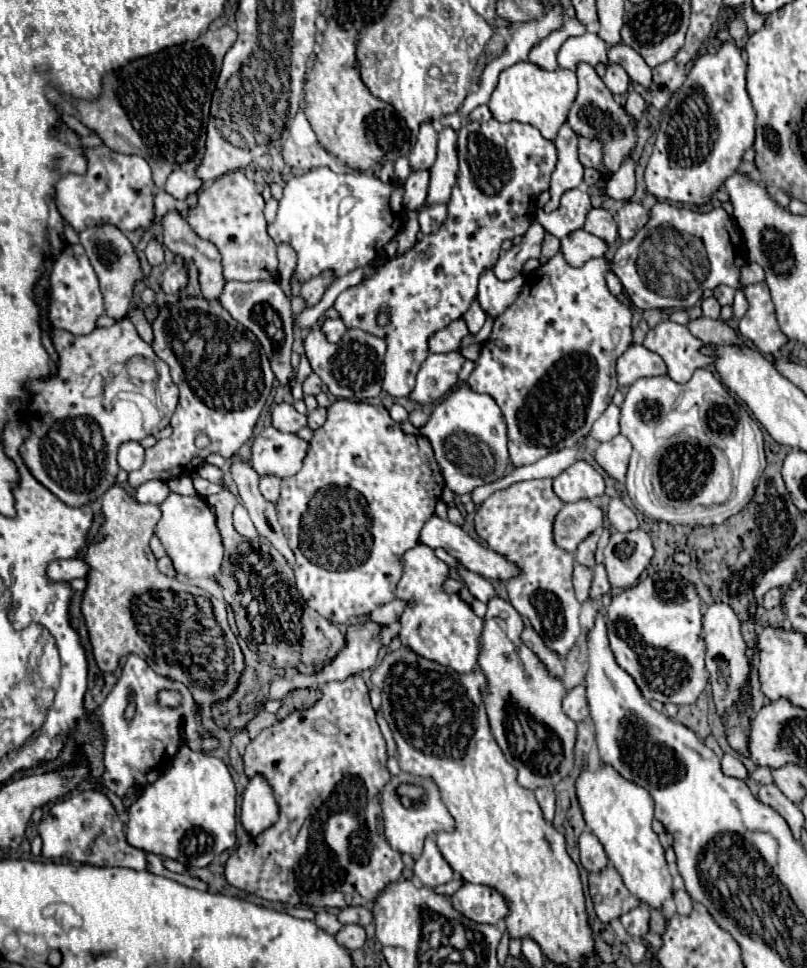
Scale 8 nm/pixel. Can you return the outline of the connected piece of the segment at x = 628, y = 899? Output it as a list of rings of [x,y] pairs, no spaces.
[[[607,866],[599,874],[589,874],[589,890],[595,914],[599,916],[601,922],[609,922],[625,914],[625,910],[639,906],[637,898],[629,894],[629,890],[625,888],[621,876],[613,866]]]

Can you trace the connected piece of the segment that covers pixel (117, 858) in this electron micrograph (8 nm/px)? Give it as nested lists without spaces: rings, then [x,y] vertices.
[[[97,790],[81,792],[77,796],[65,798],[63,802],[55,802],[47,818],[39,822],[37,832],[43,842],[41,854],[45,858],[67,858],[81,864],[93,864],[93,866],[125,866],[133,870],[153,870],[153,874],[171,878],[179,884],[185,884],[197,890],[207,890],[207,884],[203,880],[189,874],[169,872],[157,854],[131,846],[125,840],[123,822],[117,818],[117,812],[111,800],[103,792],[97,792]]]

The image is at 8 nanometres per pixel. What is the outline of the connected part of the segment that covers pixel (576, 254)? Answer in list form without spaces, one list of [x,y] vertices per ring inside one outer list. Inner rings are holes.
[[[575,230],[569,236],[561,238],[561,250],[559,250],[569,266],[583,266],[589,258],[601,258],[607,252],[605,242],[601,238],[585,232]]]

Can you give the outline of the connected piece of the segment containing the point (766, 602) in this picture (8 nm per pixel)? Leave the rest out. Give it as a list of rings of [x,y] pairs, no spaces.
[[[771,588],[765,596],[763,596],[763,606],[767,608],[767,610],[771,610],[771,608],[775,608],[775,606],[779,606],[781,604],[781,588]]]

